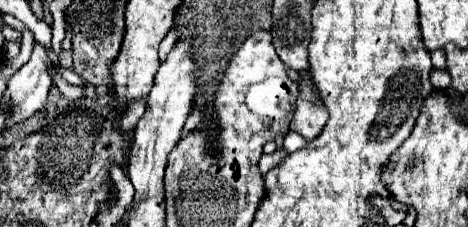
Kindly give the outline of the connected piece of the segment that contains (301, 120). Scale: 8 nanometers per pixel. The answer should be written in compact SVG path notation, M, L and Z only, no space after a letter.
M302 71L300 85L298 85L300 93L294 103L290 129L298 131L306 139L314 139L326 123L326 111L318 105L318 95L316 95L314 87L310 83L306 83L306 79L308 79L308 71Z

